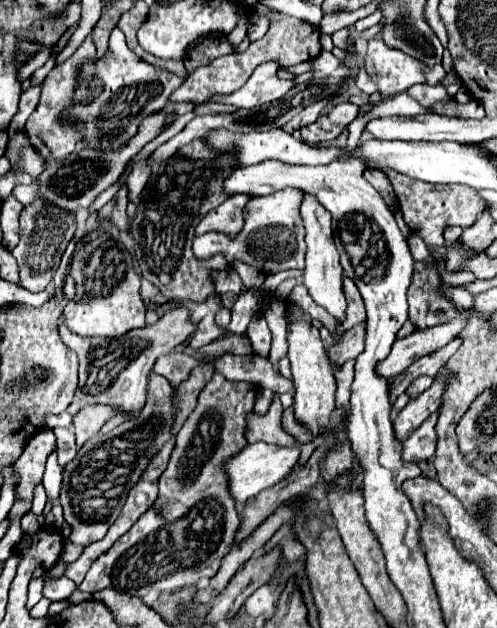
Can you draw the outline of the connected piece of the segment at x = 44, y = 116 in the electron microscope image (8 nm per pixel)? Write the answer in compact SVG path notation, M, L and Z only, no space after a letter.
M86 37L84 43L76 49L76 53L64 61L62 65L56 65L48 77L44 79L42 83L42 95L40 95L40 103L38 107L34 109L34 113L28 117L26 121L26 135L32 143L32 147L46 159L46 161L52 161L52 159L62 159L64 155L70 155L70 151L74 151L74 145L78 141L82 141L82 135L72 129L72 127L60 127L58 125L58 113L62 111L62 107L66 107L72 99L72 93L74 93L74 87L76 87L76 73L78 73L78 67L82 61L86 59L94 59L96 57L96 51L94 51L94 45L92 45L92 39Z

